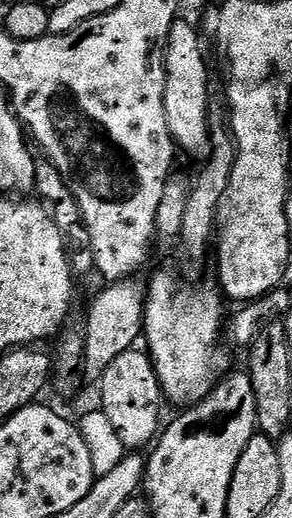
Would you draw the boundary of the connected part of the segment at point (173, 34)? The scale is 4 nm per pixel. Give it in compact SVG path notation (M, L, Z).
M176 18L169 29L167 46L163 53L167 68L165 81L165 121L176 148L193 158L203 161L211 154L211 136L207 126L207 59L203 56L203 43L199 35L183 20Z

